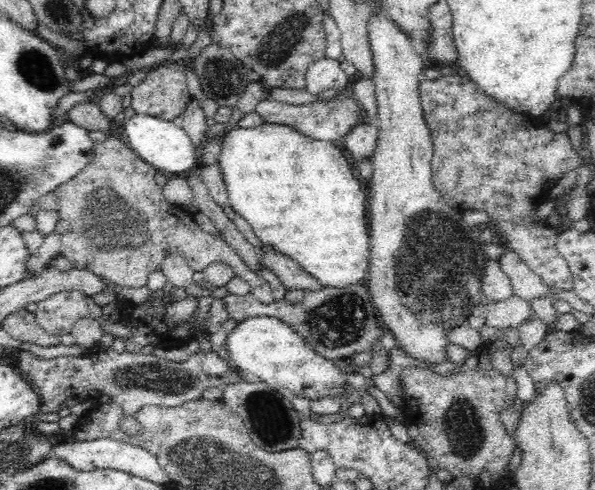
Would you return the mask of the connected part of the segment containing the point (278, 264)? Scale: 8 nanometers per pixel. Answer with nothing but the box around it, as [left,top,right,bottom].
[260,246,323,291]

